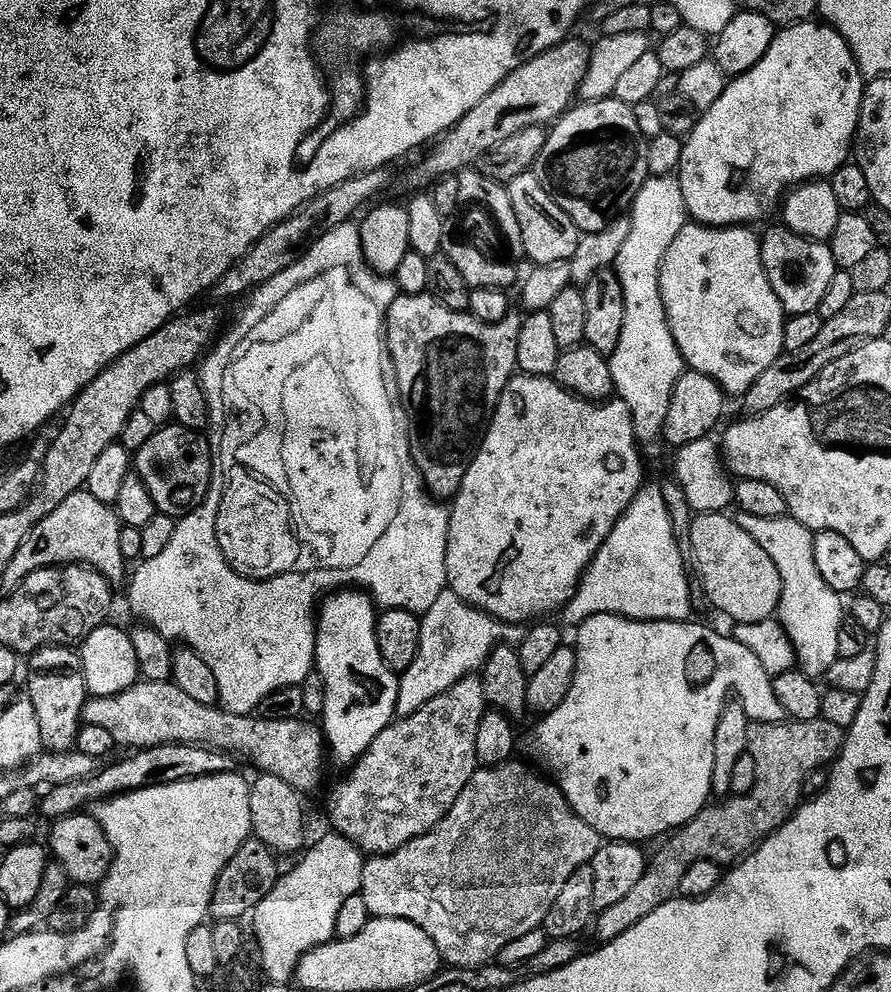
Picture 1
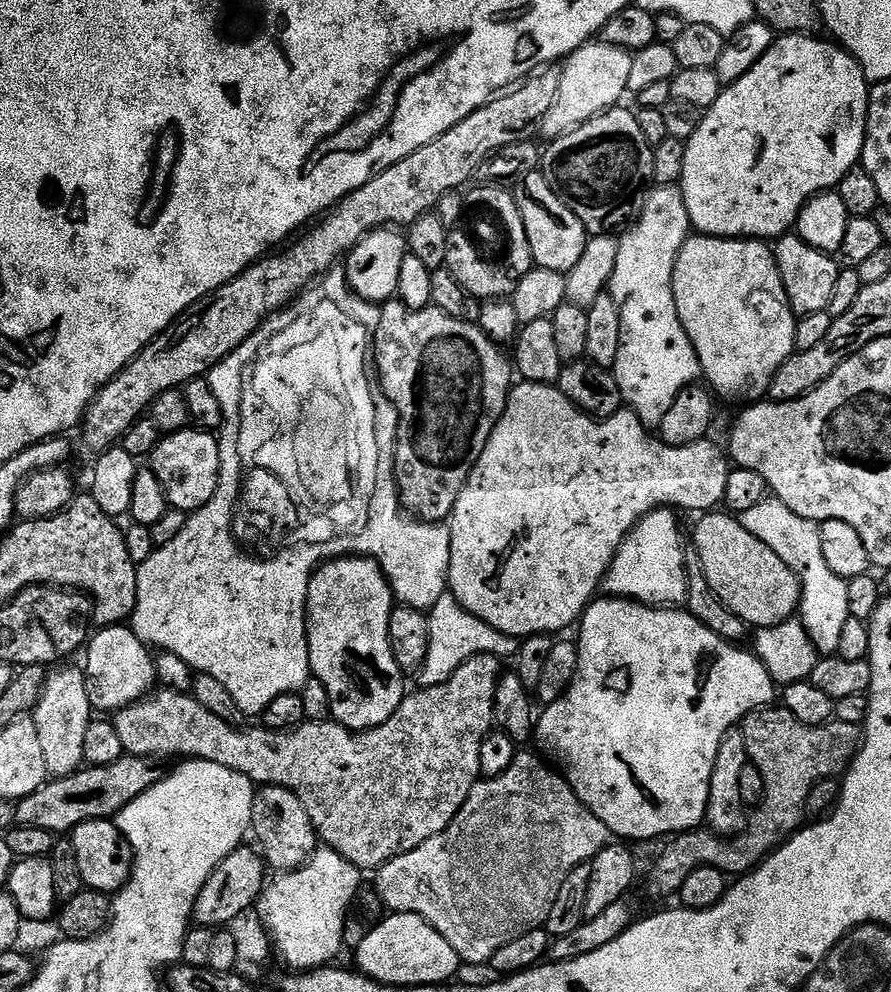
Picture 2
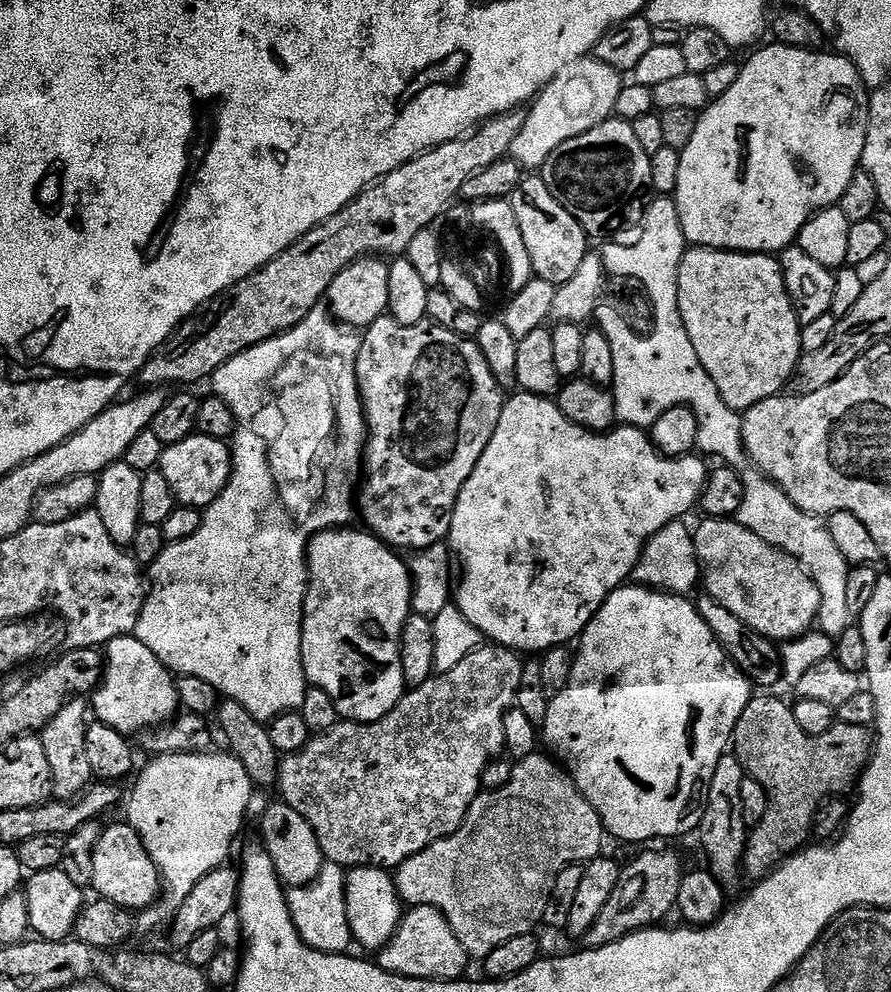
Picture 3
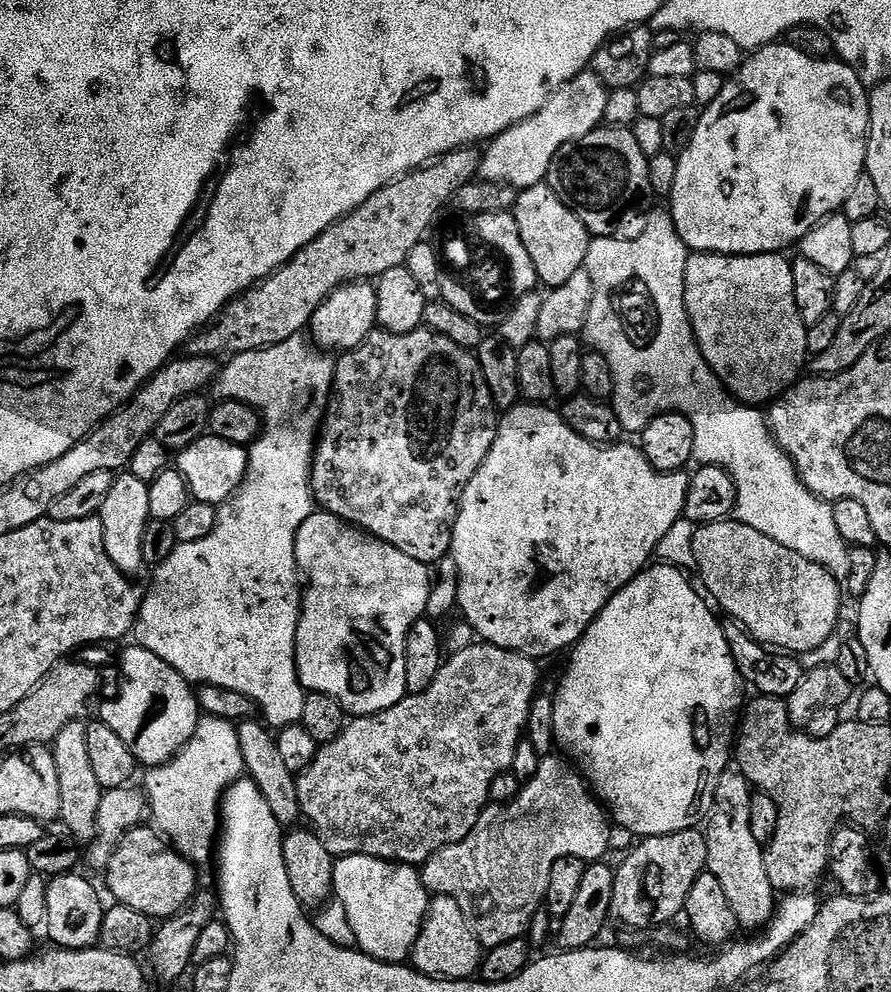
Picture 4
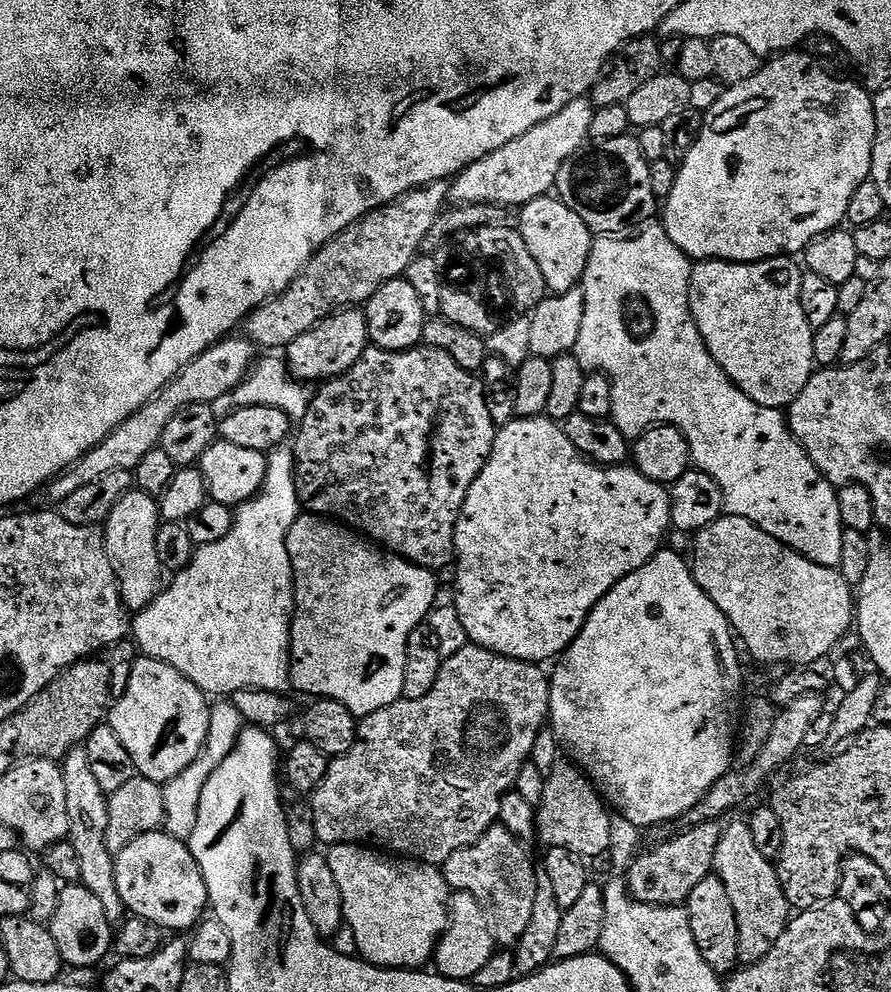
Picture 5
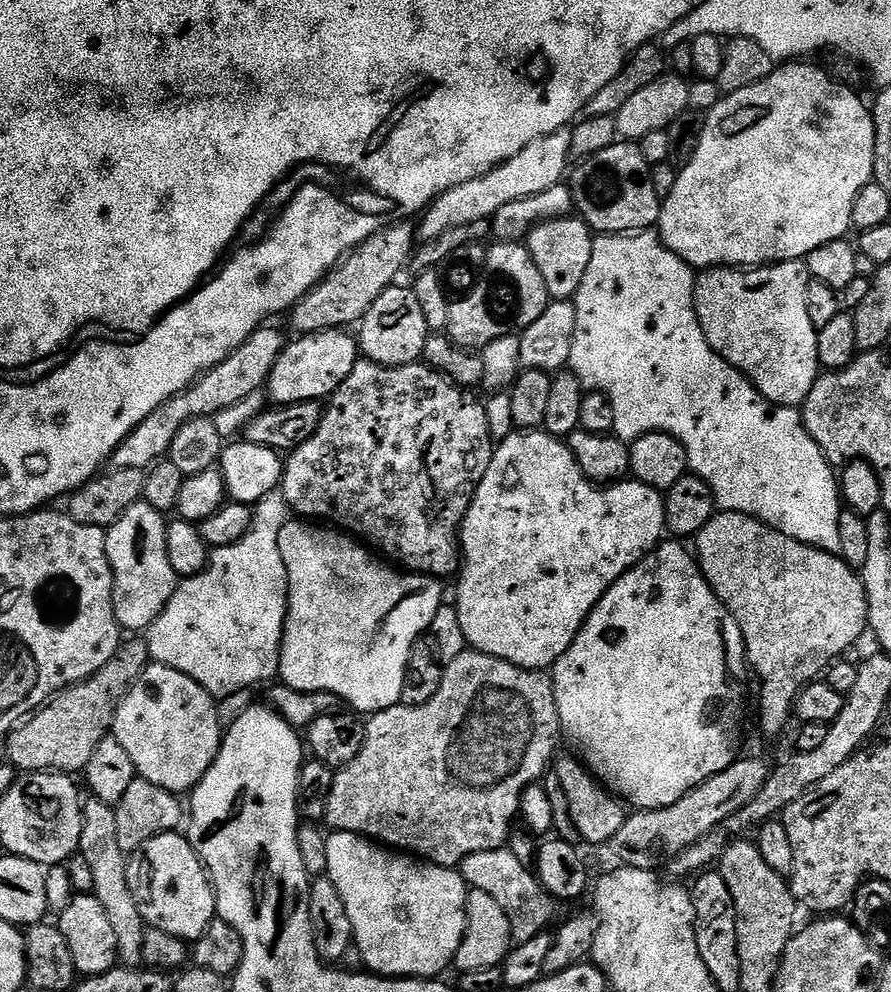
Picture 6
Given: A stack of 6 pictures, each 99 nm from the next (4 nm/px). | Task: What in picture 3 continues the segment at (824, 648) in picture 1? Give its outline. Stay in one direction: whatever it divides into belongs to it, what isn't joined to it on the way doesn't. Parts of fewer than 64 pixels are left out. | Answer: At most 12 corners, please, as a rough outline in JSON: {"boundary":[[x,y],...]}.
{"boundary":[[763,474],[735,519],[790,554],[820,591],[819,631],[850,627],[849,562],[827,523]]}

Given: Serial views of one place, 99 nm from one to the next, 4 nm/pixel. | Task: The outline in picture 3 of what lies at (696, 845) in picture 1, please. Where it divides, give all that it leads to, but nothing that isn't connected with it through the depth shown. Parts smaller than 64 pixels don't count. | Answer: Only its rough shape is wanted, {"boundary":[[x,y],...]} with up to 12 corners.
{"boundary":[[756,694],[730,741],[768,795],[743,863],[801,851],[821,804],[859,781],[868,728],[811,736]]}

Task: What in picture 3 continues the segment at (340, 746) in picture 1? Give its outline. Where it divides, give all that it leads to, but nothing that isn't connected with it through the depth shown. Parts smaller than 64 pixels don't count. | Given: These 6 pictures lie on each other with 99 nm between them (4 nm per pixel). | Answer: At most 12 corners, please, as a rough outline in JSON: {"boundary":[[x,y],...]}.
{"boundary":[[348,526],[306,544],[302,662],[341,718],[406,691],[412,578]]}

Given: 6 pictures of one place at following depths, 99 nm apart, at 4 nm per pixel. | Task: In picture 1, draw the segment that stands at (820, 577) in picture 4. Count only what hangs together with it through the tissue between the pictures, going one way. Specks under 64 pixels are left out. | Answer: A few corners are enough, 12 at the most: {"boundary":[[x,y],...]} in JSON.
{"boundary":[[739,519],[692,521],[709,605],[736,624],[779,613],[774,558]]}

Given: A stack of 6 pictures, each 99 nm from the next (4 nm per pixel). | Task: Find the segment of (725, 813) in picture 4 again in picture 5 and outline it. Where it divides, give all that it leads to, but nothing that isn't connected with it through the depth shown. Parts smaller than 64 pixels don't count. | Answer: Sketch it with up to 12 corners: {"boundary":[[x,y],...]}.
{"boundary":[[747,819],[727,821],[714,875],[738,918],[738,958],[764,960],[788,925],[777,865]]}

